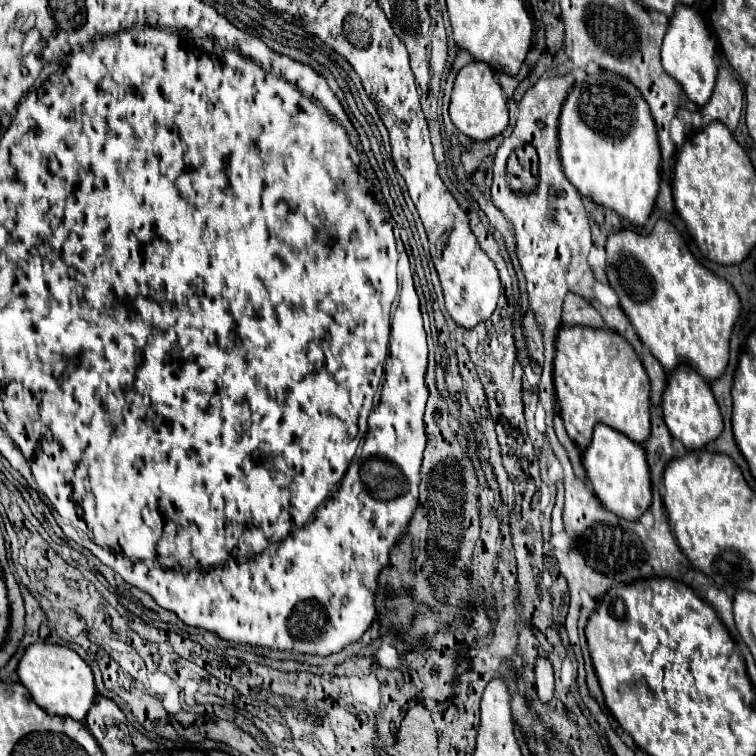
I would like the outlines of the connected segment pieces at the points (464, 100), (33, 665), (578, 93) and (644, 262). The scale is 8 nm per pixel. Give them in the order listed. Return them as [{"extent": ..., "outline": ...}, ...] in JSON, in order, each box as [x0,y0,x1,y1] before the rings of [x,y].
[{"extent":[450,61,508,141],"outline":[[[474,61],[458,71],[450,99],[450,119],[460,133],[474,141],[492,139],[508,127],[506,99],[502,97],[502,89],[494,79],[494,71],[486,63]]]},{"extent":[16,643,96,721],"outline":[[[50,643],[30,645],[24,651],[16,671],[20,683],[30,691],[32,699],[50,715],[66,715],[76,721],[82,721],[94,703],[96,687],[92,669],[76,651],[64,645],[50,645]]]},{"extent":[558,71,660,225],"outline":[[[598,71],[594,75],[588,75],[584,81],[574,83],[570,95],[564,101],[558,135],[558,149],[564,175],[578,189],[578,193],[590,197],[602,207],[616,211],[622,219],[628,219],[634,225],[644,225],[654,209],[654,201],[658,195],[660,147],[654,119],[640,91],[628,79],[610,71]]]},{"extent":[606,219,740,379],"outline":[[[666,219],[656,221],[648,235],[640,235],[632,229],[612,231],[606,241],[606,255],[608,283],[618,293],[620,307],[634,325],[640,341],[648,345],[650,353],[660,361],[660,365],[666,371],[672,371],[680,359],[690,359],[704,379],[718,379],[728,365],[728,341],[740,315],[740,299],[732,285],[700,265],[682,237],[676,233],[674,225]]]}]

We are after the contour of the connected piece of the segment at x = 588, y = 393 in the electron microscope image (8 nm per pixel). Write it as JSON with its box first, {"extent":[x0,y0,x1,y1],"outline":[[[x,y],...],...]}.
{"extent":[554,325,650,451],"outline":[[[580,325],[560,327],[554,355],[554,389],[564,427],[582,451],[590,445],[596,423],[624,433],[634,443],[644,443],[648,439],[650,379],[634,349],[616,331]]]}

